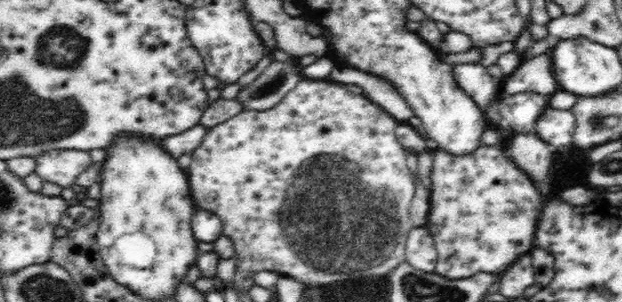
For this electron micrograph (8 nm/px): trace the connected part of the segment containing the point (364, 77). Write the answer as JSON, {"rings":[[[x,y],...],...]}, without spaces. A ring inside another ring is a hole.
{"rings":[[[333,68],[333,72],[327,78],[347,85],[361,86],[363,94],[369,100],[379,105],[401,123],[406,123],[414,115],[407,101],[392,87],[388,80],[380,76],[373,76],[373,74],[363,72],[358,68],[343,68],[343,70]]]}

